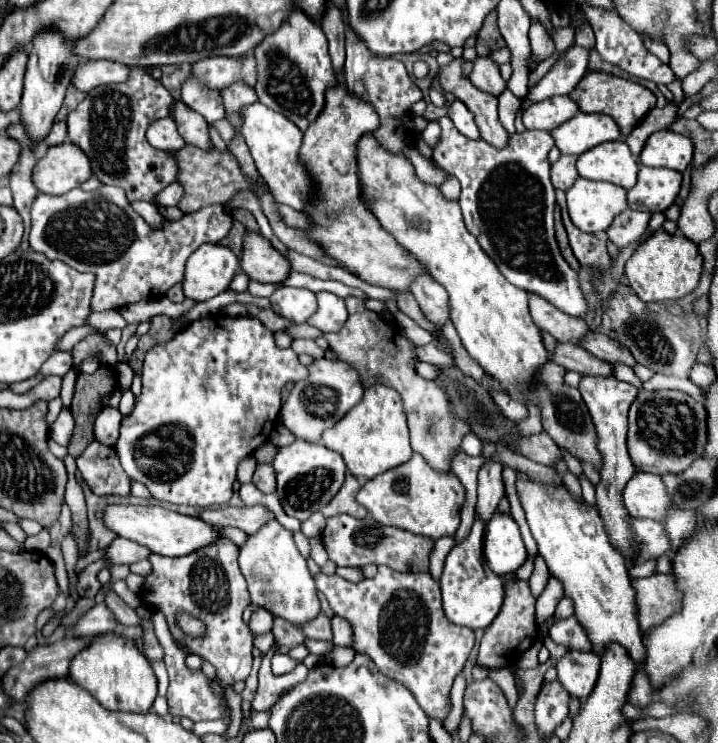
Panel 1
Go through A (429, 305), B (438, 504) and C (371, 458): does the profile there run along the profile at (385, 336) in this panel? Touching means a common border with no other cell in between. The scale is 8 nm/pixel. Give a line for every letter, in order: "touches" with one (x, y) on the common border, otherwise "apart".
A: apart
B: touches (429, 464)
C: touches (403, 407)

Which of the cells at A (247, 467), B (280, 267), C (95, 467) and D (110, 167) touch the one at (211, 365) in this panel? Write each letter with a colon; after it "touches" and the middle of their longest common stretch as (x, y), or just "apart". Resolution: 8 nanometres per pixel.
A: touches (239, 463)
B: apart
C: touches (121, 464)
D: apart

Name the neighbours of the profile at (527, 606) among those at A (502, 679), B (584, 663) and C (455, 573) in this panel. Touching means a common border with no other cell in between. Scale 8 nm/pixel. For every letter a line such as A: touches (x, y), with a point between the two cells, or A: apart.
A: touches (499, 668)
B: apart
C: touches (499, 610)

